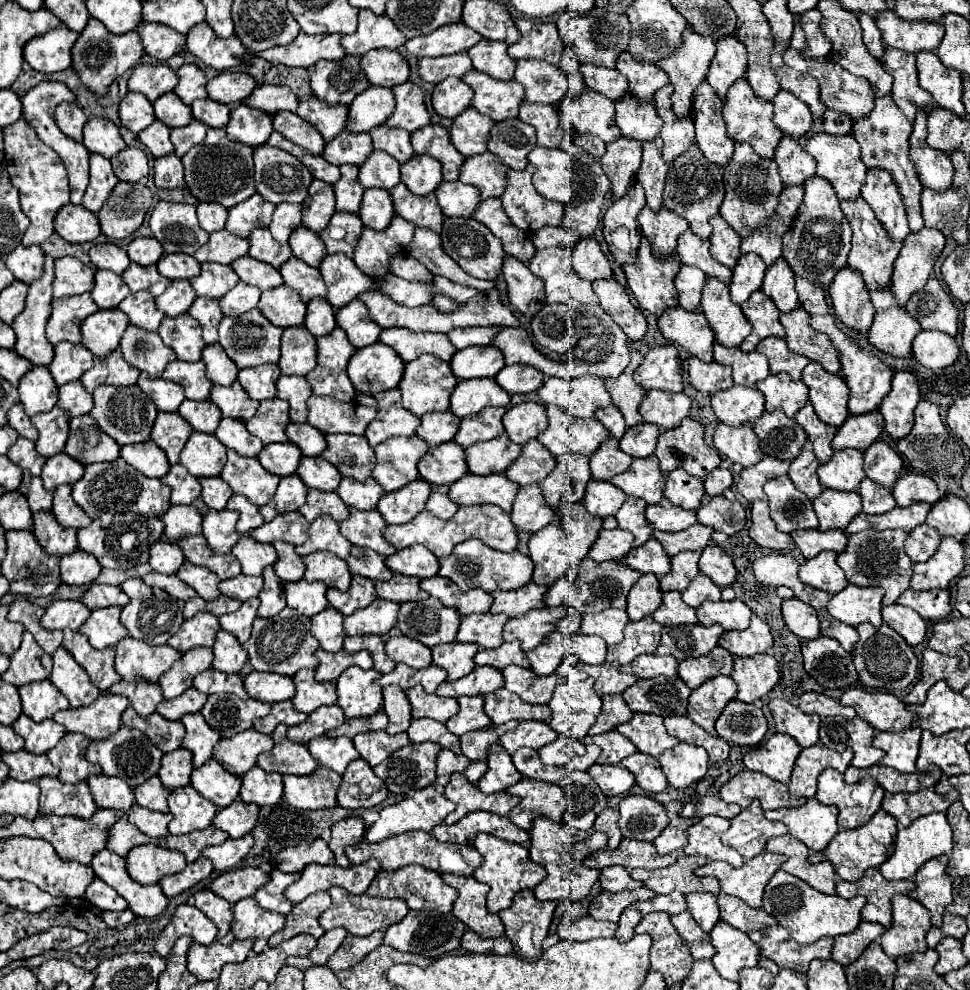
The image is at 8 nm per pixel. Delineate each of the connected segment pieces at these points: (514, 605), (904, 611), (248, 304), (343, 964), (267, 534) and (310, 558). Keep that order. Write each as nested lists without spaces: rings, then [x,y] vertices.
[[[532,581],[526,587],[516,589],[516,591],[496,591],[496,593],[492,593],[494,603],[492,603],[490,611],[504,613],[508,617],[520,617],[532,609],[542,609],[544,593],[546,593],[546,587],[540,587]]]
[[[898,603],[890,607],[882,607],[882,619],[912,647],[926,637],[926,621],[910,607]]]
[[[238,283],[234,289],[230,289],[222,299],[220,299],[220,307],[224,315],[230,317],[240,317],[242,313],[250,311],[256,307],[260,299],[260,289],[256,289],[254,285],[248,283]]]
[[[374,931],[372,935],[366,937],[354,937],[348,935],[344,939],[344,943],[340,945],[340,949],[328,959],[328,967],[332,971],[342,971],[342,969],[350,969],[352,965],[358,965],[372,949],[380,947],[384,939],[384,931]]]
[[[282,513],[274,517],[270,523],[264,523],[258,529],[252,529],[250,537],[260,543],[274,543],[274,541],[286,541],[292,545],[302,545],[306,541],[308,533],[308,521],[298,513]]]
[[[318,551],[318,553],[310,553],[304,557],[304,565],[306,565],[306,573],[304,579],[308,581],[322,581],[328,587],[336,587],[340,591],[350,587],[350,571],[344,559],[326,553],[326,551]]]

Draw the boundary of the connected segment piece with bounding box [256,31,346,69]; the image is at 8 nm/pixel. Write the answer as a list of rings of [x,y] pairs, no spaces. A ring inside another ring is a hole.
[[[300,31],[300,35],[284,45],[284,47],[272,47],[262,53],[256,53],[270,63],[284,63],[288,67],[314,67],[320,59],[336,61],[340,57],[346,57],[346,51],[342,47],[340,35],[306,35]]]

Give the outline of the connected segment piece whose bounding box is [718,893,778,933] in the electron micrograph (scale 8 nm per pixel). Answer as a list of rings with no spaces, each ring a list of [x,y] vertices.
[[[718,895],[718,907],[720,907],[720,921],[750,933],[750,931],[758,931],[758,929],[766,929],[776,925],[778,921],[768,915],[764,909],[754,909],[748,907],[742,899],[736,899],[732,895]]]

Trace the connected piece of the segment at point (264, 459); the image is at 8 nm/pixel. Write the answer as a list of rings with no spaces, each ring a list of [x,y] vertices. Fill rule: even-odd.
[[[290,441],[270,443],[270,445],[264,445],[258,459],[260,459],[260,465],[266,471],[270,471],[270,473],[274,473],[278,477],[286,477],[286,475],[296,473],[298,463],[302,459],[302,453]]]

